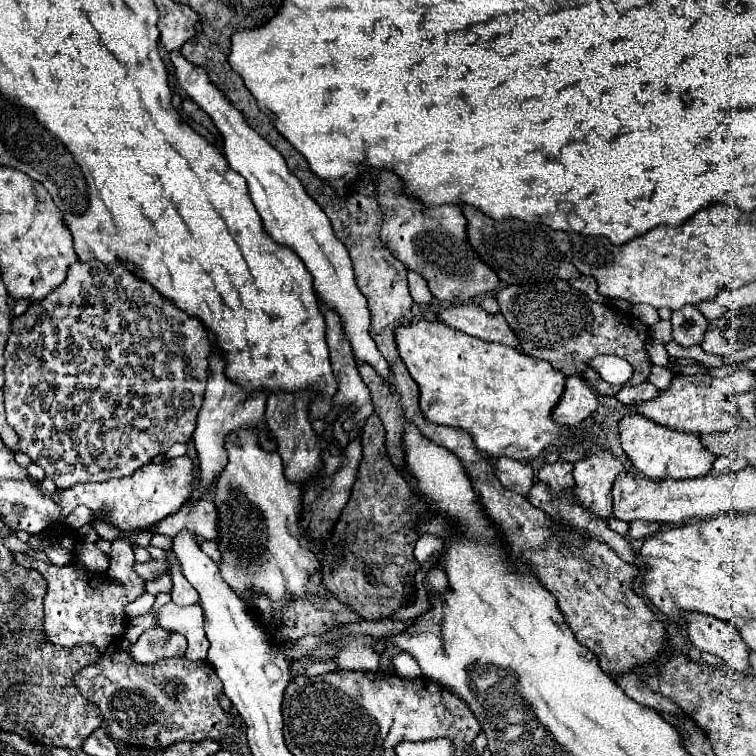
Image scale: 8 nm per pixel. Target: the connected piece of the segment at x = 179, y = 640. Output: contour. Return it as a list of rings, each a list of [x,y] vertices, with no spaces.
[[[151,628],[143,632],[135,644],[121,640],[121,648],[127,650],[135,662],[151,664],[163,658],[185,656],[187,640],[183,638],[183,634],[171,634],[163,628]]]

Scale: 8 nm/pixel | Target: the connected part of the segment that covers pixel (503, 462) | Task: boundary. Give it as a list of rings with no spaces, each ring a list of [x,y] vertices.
[[[497,458],[493,462],[495,476],[503,482],[503,486],[511,492],[527,496],[533,486],[533,468],[527,462],[519,462],[513,458]]]

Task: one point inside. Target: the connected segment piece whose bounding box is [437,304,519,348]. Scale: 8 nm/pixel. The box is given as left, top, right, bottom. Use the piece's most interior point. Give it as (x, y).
(469, 318)

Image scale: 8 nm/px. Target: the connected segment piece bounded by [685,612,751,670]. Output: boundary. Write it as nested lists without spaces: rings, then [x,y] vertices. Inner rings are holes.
[[[691,612],[685,618],[689,638],[699,650],[721,656],[731,668],[751,670],[749,648],[733,624],[697,612]]]

